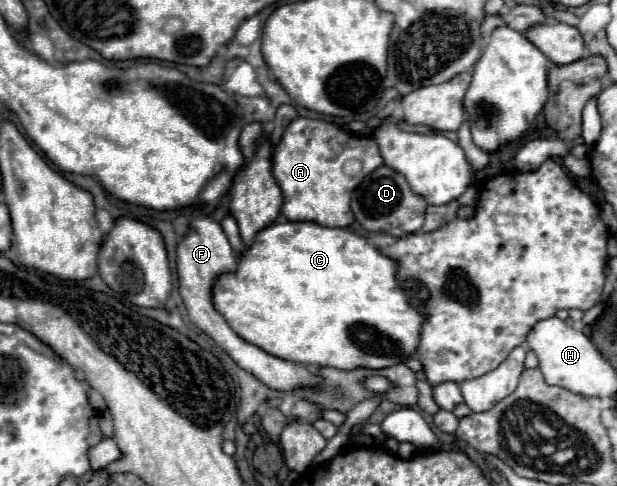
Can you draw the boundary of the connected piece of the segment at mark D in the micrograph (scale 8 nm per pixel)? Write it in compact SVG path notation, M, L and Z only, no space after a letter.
M381 166L375 172L371 172L353 192L351 210L355 214L355 220L369 232L385 232L395 238L401 234L417 234L423 226L423 216L427 210L427 202L423 196L415 194L403 174L395 172L393 168Z

